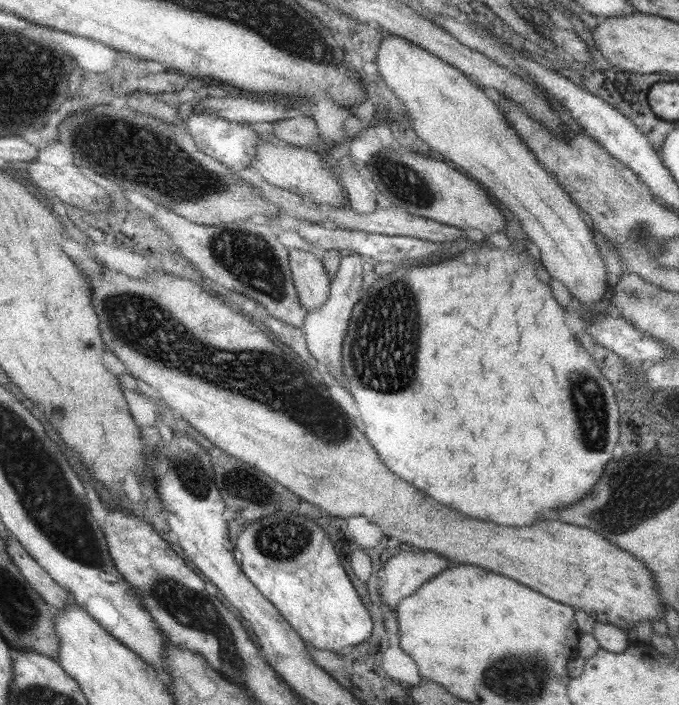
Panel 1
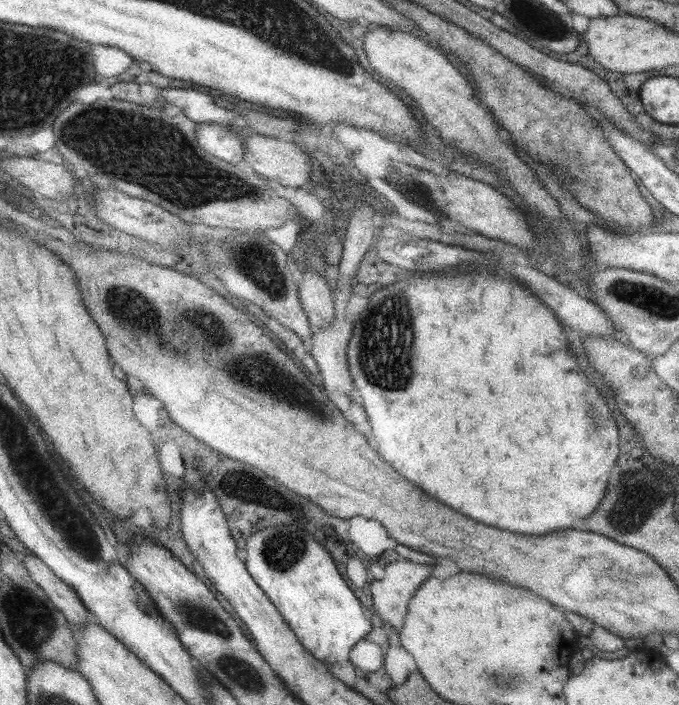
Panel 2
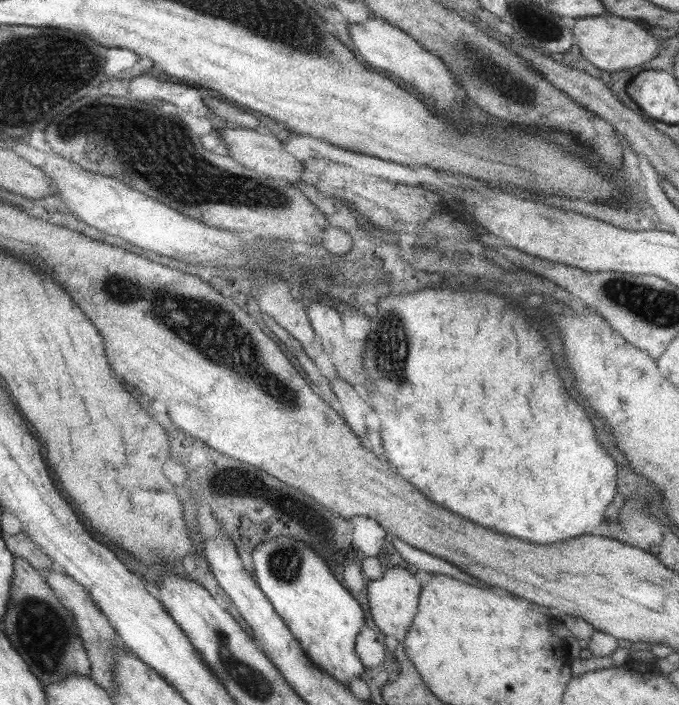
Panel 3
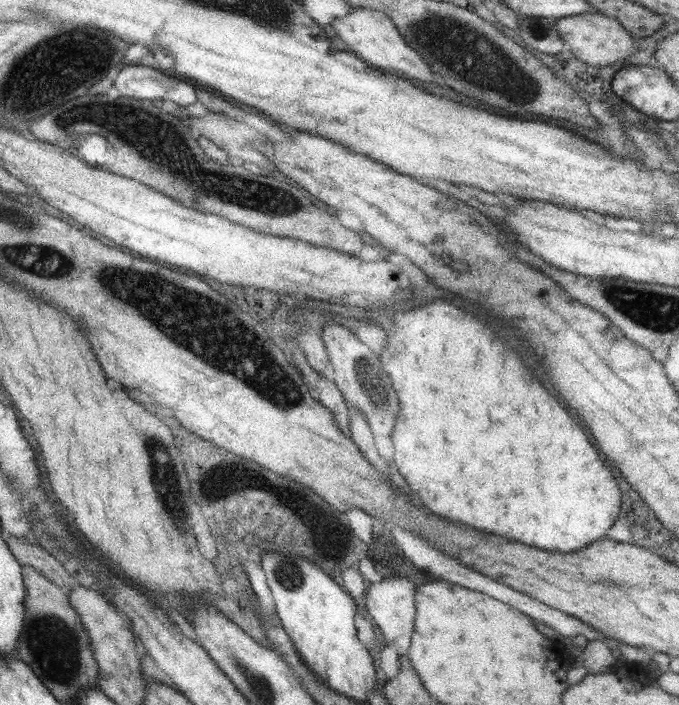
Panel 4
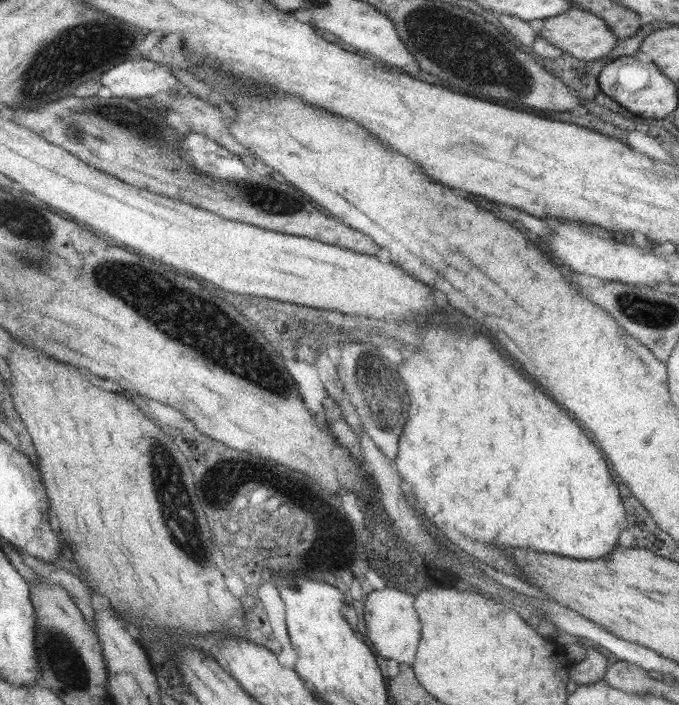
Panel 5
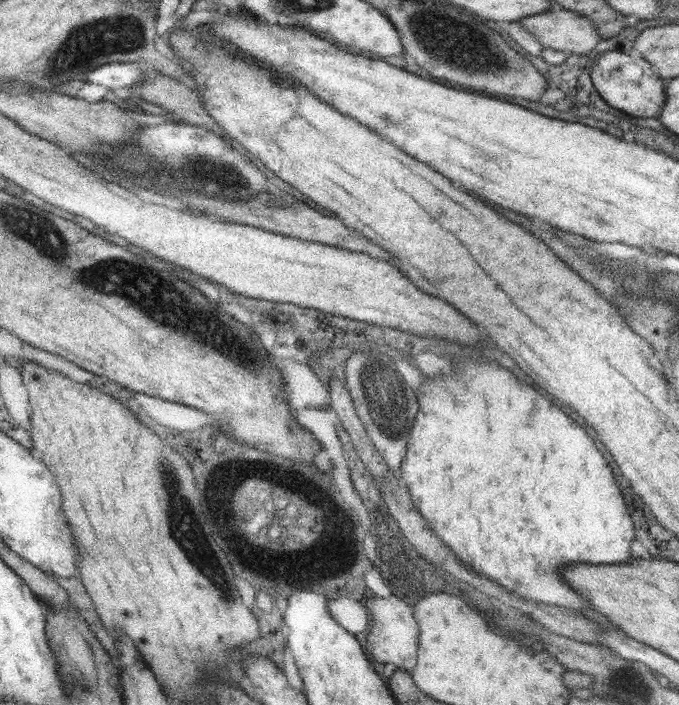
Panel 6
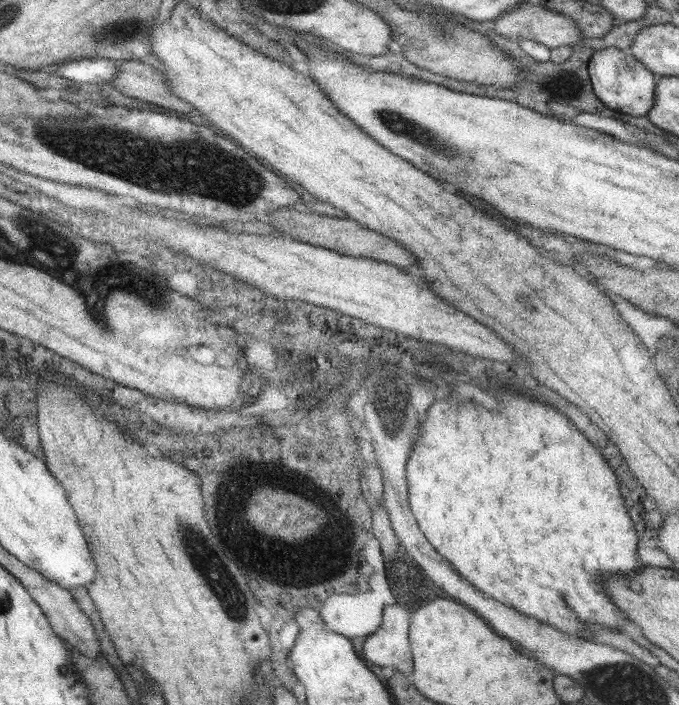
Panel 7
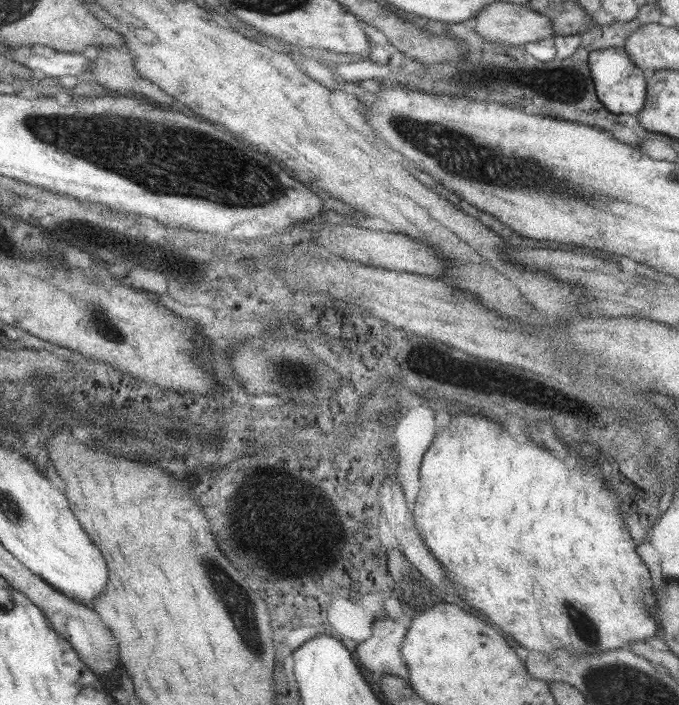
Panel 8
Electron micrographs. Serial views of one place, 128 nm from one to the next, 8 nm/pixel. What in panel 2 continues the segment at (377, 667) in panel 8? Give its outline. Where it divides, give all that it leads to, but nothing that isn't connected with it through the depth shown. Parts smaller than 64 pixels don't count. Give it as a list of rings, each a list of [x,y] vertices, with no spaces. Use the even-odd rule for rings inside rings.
[[[400,558],[386,566],[384,578],[370,581],[373,608],[389,628],[402,630],[410,600],[435,566]]]

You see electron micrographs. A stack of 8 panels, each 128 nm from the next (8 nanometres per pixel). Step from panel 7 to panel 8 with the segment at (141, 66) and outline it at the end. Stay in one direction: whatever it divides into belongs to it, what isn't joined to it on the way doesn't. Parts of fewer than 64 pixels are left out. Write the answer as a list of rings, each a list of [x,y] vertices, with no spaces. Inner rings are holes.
[[[125,45],[119,47],[109,46],[89,50],[93,59],[89,64],[92,80],[98,84],[110,88],[110,93],[125,93],[134,96],[140,94],[146,98],[152,98],[156,102],[172,104],[175,98],[164,92],[157,84],[140,76],[134,68],[134,59],[130,52],[126,51]]]

